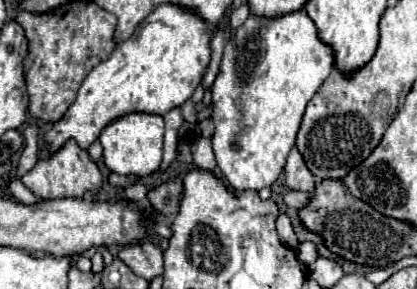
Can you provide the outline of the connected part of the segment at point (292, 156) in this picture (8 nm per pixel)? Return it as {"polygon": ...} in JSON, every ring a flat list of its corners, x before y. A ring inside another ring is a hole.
{"polygon":[[294,146,288,154,288,162,284,166,284,174,286,174,286,186,290,190,304,190,304,192,312,192,314,190,314,176,312,172,306,168,302,154,298,152,298,148]]}

